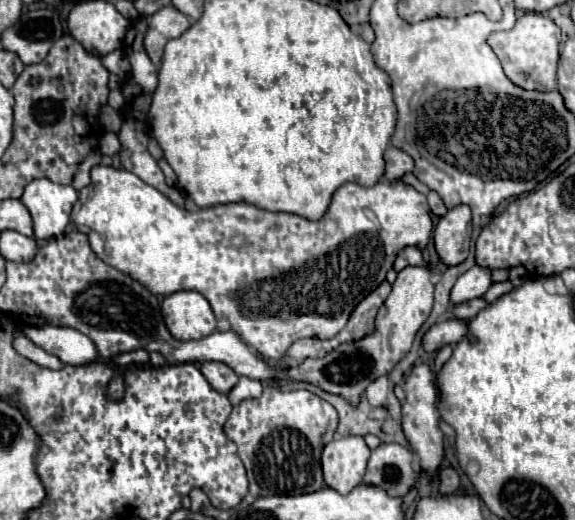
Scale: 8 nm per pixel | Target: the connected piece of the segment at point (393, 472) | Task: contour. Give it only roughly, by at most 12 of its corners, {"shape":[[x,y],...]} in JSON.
{"shape":[[401,444],[371,450],[365,484],[389,496],[413,486],[413,454]]}

